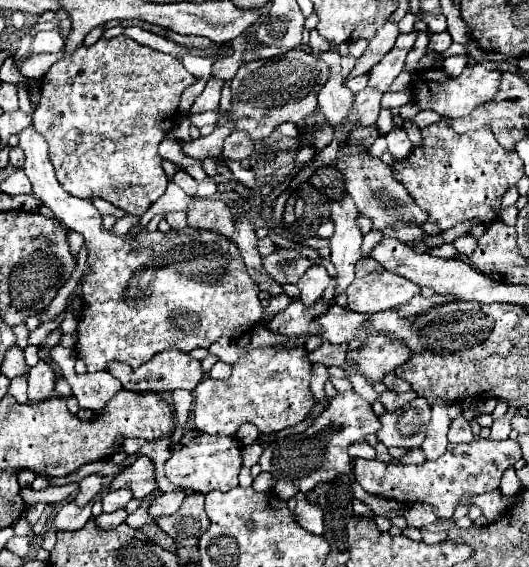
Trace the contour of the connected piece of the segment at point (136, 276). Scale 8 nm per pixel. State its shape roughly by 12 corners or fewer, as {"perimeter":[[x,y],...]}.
{"perimeter":[[18,145],[32,193],[84,235],[90,373],[240,339],[264,313],[234,241],[116,235]]}

